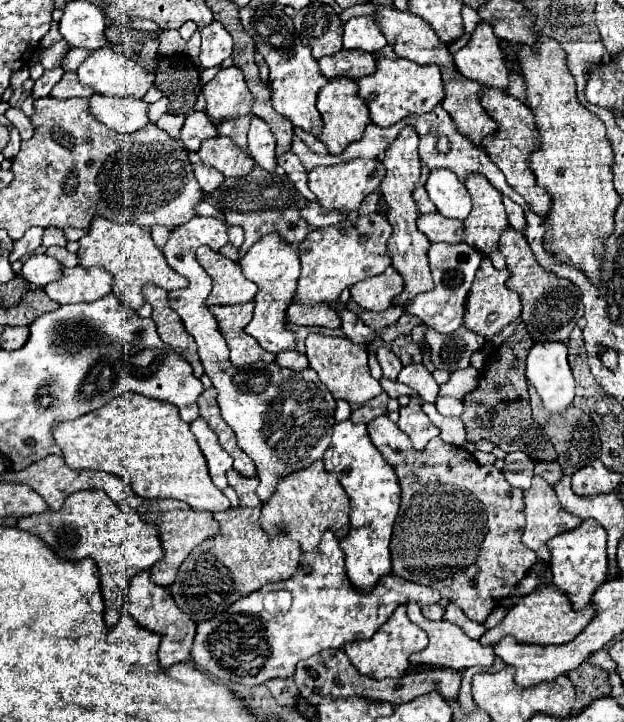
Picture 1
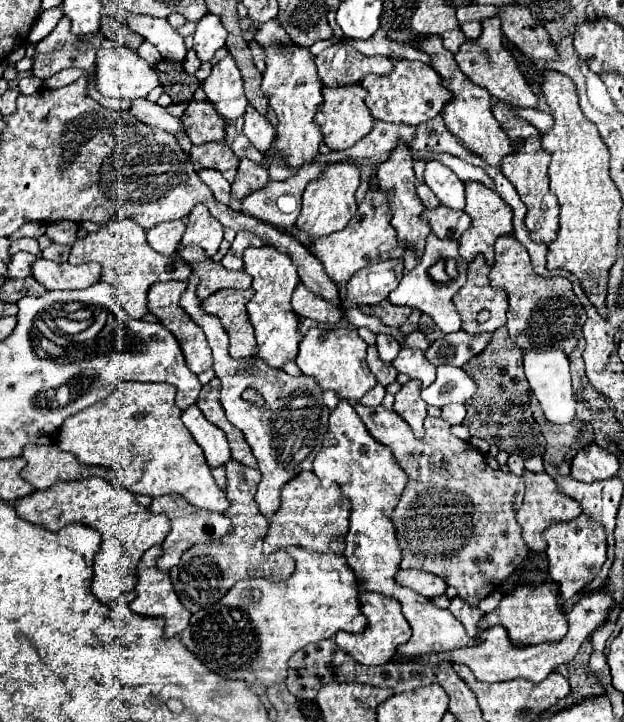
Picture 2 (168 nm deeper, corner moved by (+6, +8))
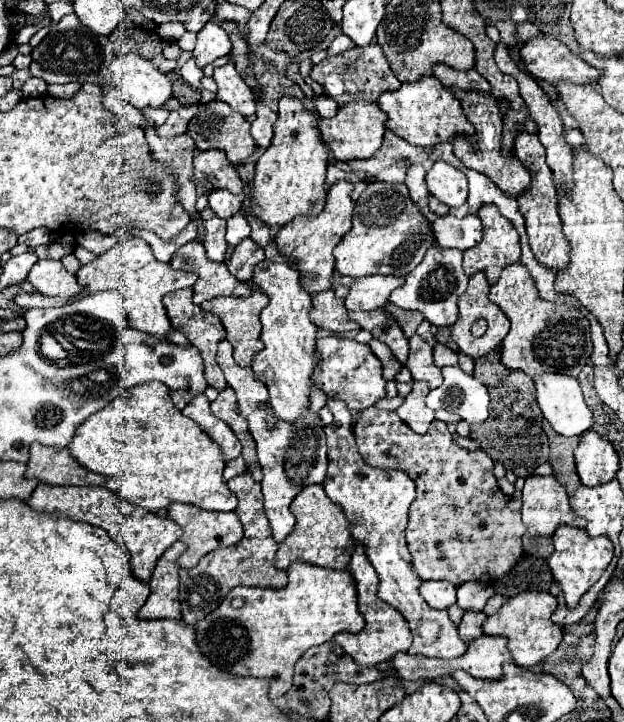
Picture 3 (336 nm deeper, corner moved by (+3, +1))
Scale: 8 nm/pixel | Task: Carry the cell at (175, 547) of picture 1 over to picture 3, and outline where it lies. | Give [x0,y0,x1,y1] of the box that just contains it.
[168,503,244,569]

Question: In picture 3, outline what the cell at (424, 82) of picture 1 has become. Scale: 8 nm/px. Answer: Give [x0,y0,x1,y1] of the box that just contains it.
[378,75,474,147]

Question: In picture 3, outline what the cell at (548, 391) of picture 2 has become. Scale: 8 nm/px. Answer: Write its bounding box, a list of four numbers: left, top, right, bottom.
[534,373,594,437]

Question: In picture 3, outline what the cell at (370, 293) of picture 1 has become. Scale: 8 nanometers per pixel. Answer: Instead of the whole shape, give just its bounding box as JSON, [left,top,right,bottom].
[346,275,404,311]

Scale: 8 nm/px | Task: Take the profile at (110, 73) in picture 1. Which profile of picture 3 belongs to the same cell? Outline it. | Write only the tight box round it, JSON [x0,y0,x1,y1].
[110,53,172,109]

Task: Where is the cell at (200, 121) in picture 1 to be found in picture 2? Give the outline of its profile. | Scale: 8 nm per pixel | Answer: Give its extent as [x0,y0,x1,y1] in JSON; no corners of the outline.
[183,102,227,144]

